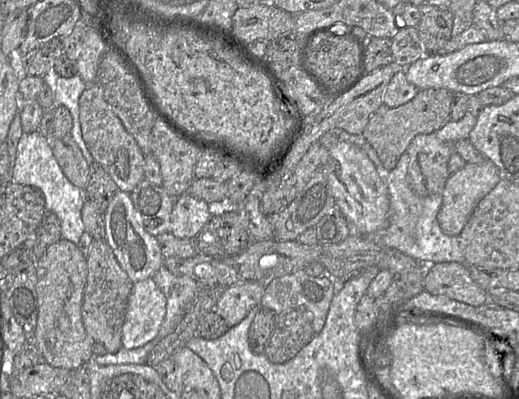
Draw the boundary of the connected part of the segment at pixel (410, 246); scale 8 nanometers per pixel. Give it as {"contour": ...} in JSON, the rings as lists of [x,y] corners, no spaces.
{"contour":[[[405,151],[386,178],[390,203],[388,226],[376,235],[365,237],[372,237],[374,241],[379,241],[385,246],[395,248],[423,265],[434,265],[442,262],[464,263],[464,255],[459,246],[459,235],[448,236],[444,234],[437,221],[437,214],[443,200],[442,193],[429,196],[419,196],[414,193],[408,184],[408,164],[409,154]]]}

